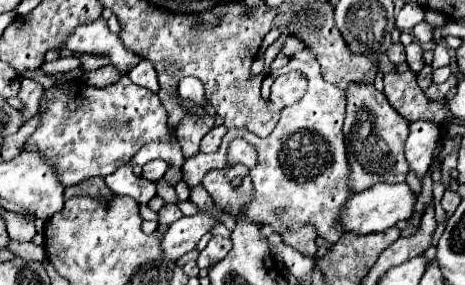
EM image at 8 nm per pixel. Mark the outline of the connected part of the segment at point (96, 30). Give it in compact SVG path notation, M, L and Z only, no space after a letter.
M102 18L78 26L70 34L66 48L78 54L94 54L94 56L108 58L108 64L118 68L122 76L126 76L140 62L140 56L128 52L120 36L112 34L106 26L106 20Z

